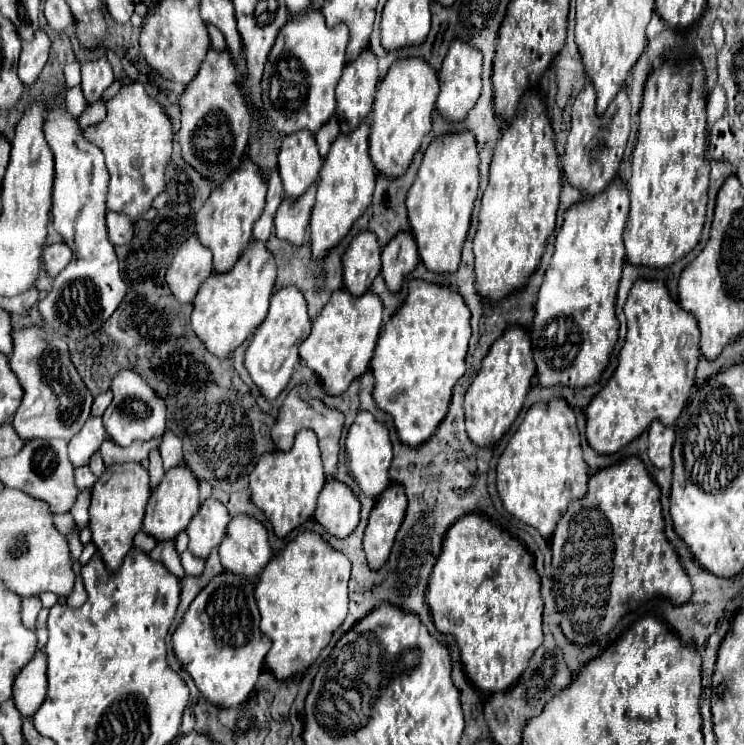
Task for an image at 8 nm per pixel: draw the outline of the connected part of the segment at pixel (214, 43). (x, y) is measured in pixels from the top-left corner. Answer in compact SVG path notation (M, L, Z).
M215 25L209 27L209 33L211 33L211 47L213 47L215 51L225 51L225 49L227 49L227 43L225 43L225 39L223 39L223 33L221 33Z

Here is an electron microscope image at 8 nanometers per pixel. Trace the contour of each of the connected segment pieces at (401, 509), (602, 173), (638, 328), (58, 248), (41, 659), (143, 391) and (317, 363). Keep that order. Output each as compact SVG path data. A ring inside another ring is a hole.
M391 483L389 489L377 499L377 505L371 511L369 525L365 529L365 555L369 569L379 569L391 553L395 535L403 523L407 509L405 489L399 483Z
M587 85L579 97L573 103L573 119L571 119L571 129L569 129L569 137L565 143L565 155L561 157L561 167L565 171L567 181L579 189L583 195L593 197L597 193L601 193L603 189L609 187L609 183L617 177L621 159L623 159L623 151L631 133L631 105L629 105L629 97L625 93L625 89L621 89L621 93L613 99L613 103L609 105L609 109L605 111L603 117L599 117L595 113L595 93L593 93L593 85Z
M639 279L639 281L633 285L633 289L631 289L631 293L629 293L629 299L627 299L627 303L625 303L625 315L627 315L627 339L625 339L625 345L623 345L623 349L621 349L619 367L617 367L617 371L613 373L613 377L609 379L609 383L597 393L597 397L593 397L593 401L589 403L589 407L587 407L587 411L585 411L585 415L587 415L587 441L589 441L591 449L593 449L595 453L599 453L599 455L617 453L617 451L623 449L627 443L631 443L635 437L639 437L653 421L661 421L663 425L673 425L673 423L677 421L677 417L681 415L685 403L689 401L691 389L693 389L693 385L695 385L695 367L697 367L699 355L701 355L701 353L699 353L699 327L697 327L695 317L689 315L687 311L683 311L683 309L679 307L679 303L671 299L667 287L665 287L661 281Z
M53 243L45 249L45 271L51 277L57 277L65 265L71 261L71 249L65 243Z
M37 651L33 661L17 675L17 683L13 687L13 701L23 717L33 717L47 693L47 655Z
M119 371L111 381L111 391L113 391L113 401L103 413L103 425L113 443L127 447L137 439L149 441L165 433L165 405L137 373Z
M345 289L331 295L331 301L323 307L319 317L313 321L309 337L299 345L301 361L319 377L325 393L341 395L347 391L353 379L361 377L371 363L375 343L381 329L383 305L375 293L353 297Z

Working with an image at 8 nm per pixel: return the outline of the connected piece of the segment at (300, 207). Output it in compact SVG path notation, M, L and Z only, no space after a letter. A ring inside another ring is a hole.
M313 185L313 189L309 189L299 199L289 199L289 197L283 199L281 207L275 213L275 235L277 237L281 237L283 241L289 241L291 245L303 245L305 233L309 229L309 213L311 213L311 207L315 201L315 189L317 189L317 185Z

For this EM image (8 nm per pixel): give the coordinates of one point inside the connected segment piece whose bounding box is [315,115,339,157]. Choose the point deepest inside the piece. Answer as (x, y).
(328, 133)

